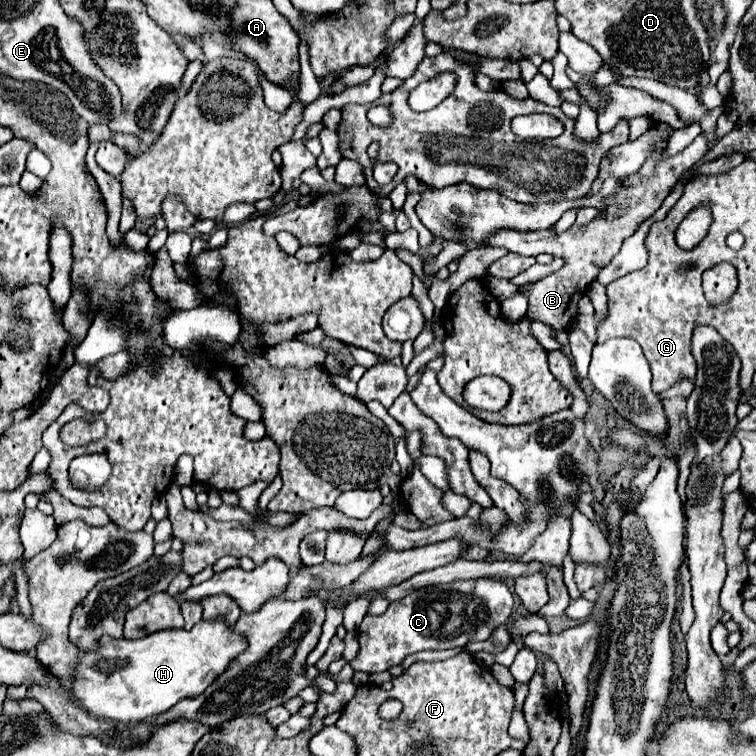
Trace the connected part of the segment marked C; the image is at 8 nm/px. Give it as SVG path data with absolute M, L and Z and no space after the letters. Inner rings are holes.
M483 578L483 580L457 580L447 584L447 588L421 588L419 592L411 592L403 600L391 602L389 608L379 616L365 616L359 626L359 654L349 662L355 672L375 674L385 672L391 666L397 666L403 662L405 656L421 652L421 650L445 650L455 646L465 646L469 642L487 640L491 632L499 624L507 624L513 610L513 594L505 586L505 582L495 578Z

